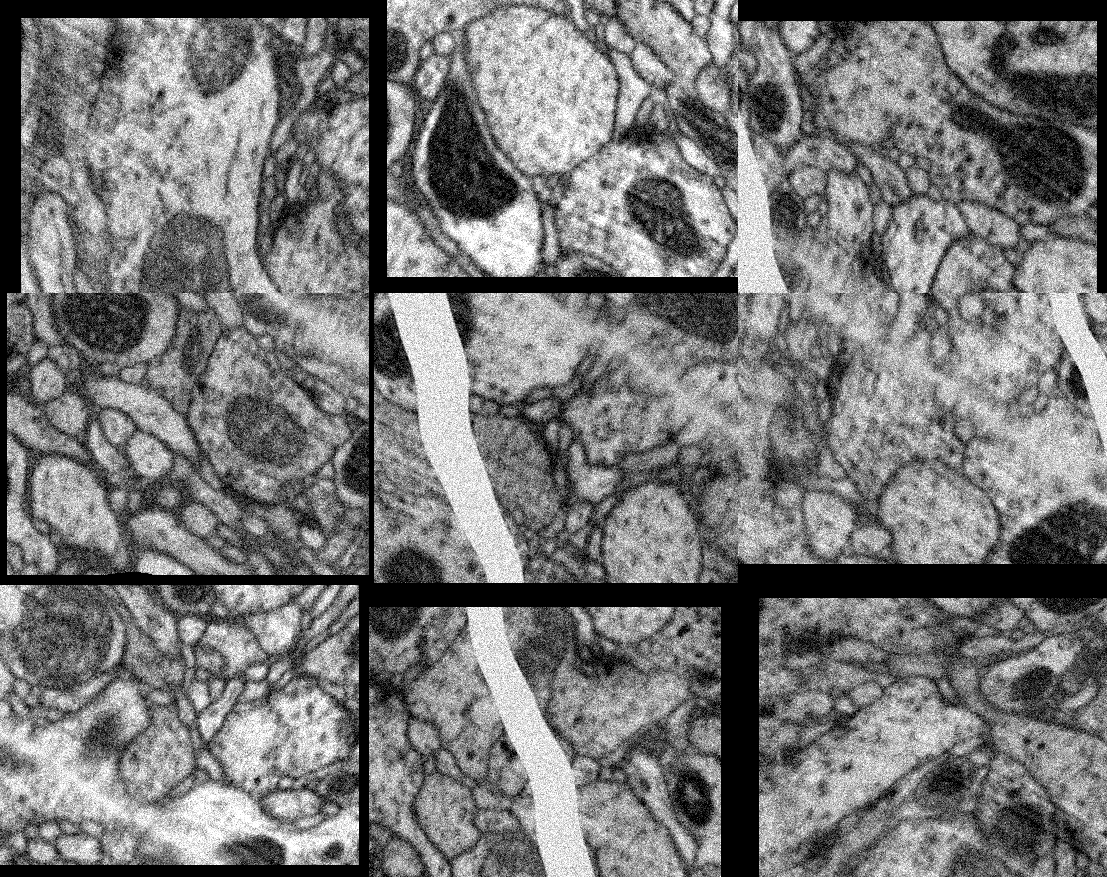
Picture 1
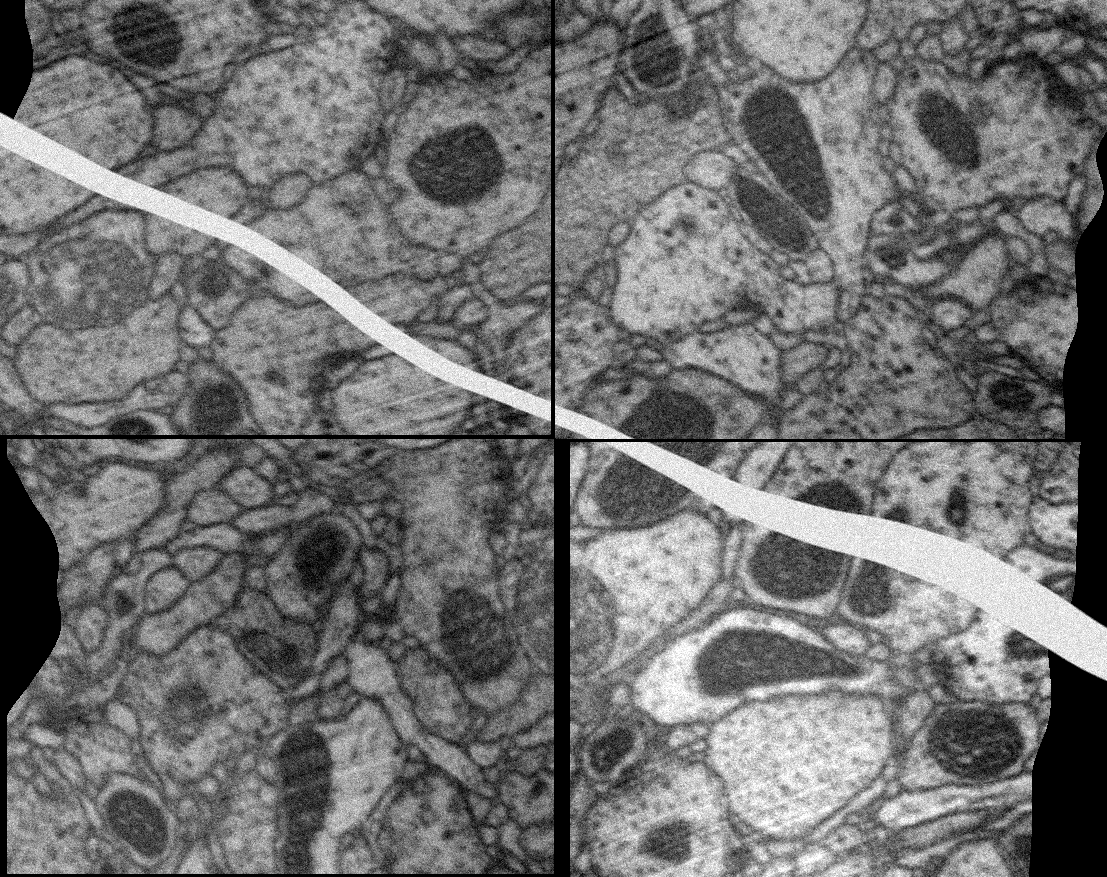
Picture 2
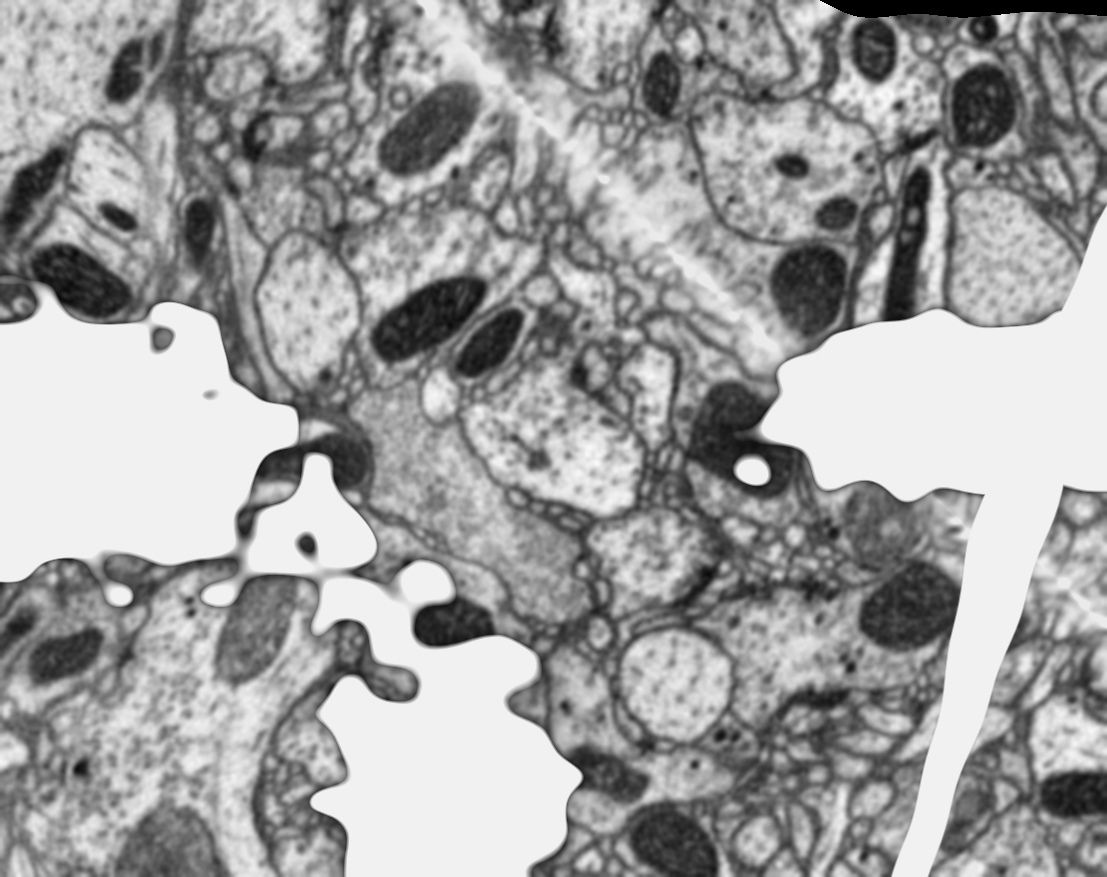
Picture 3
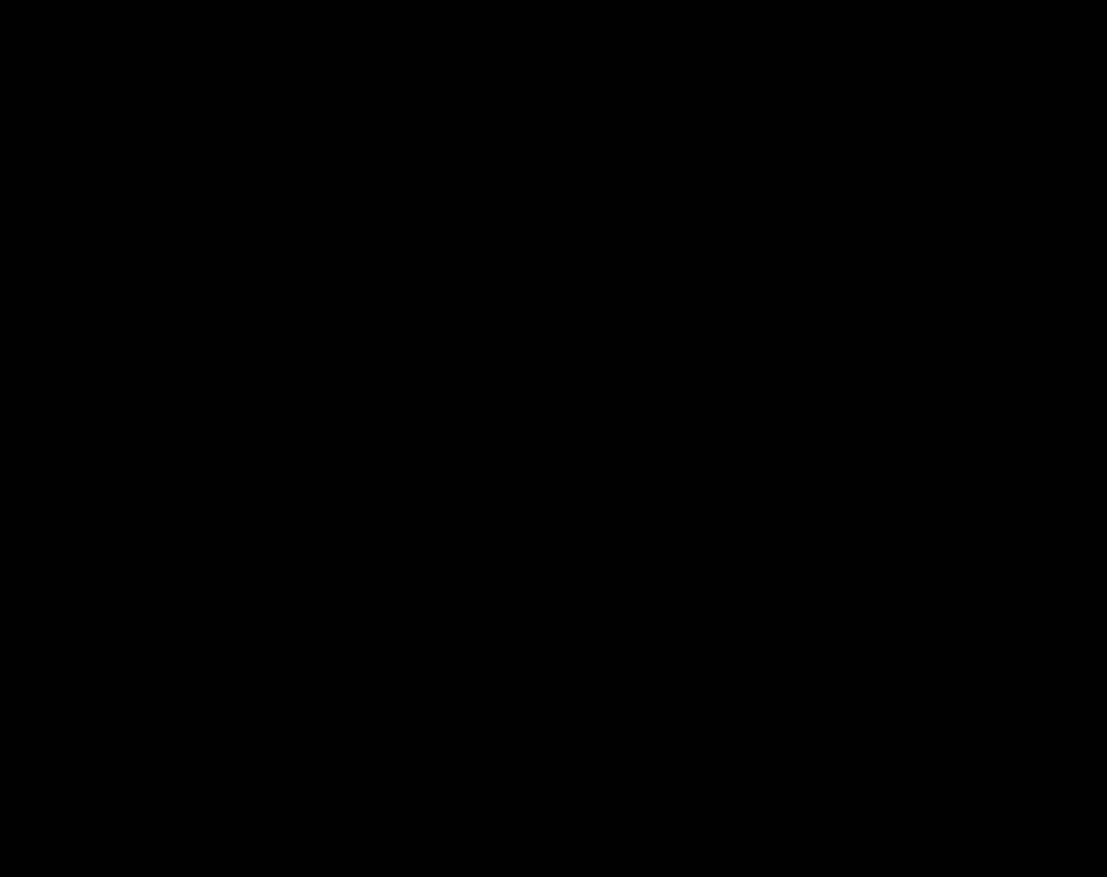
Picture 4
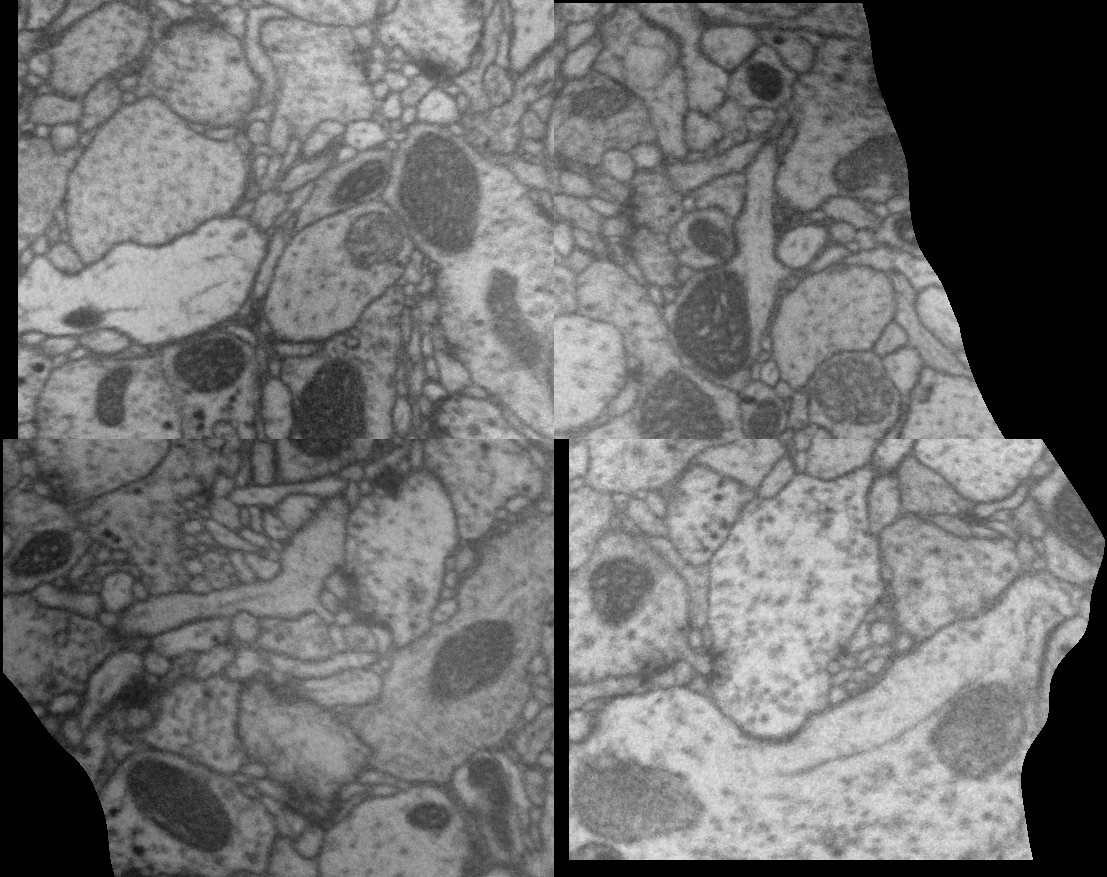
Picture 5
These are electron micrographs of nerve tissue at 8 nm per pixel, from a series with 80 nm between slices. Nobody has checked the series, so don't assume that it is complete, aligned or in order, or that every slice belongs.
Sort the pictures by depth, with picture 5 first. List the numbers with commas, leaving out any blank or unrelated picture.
5, 3, 2, 1

